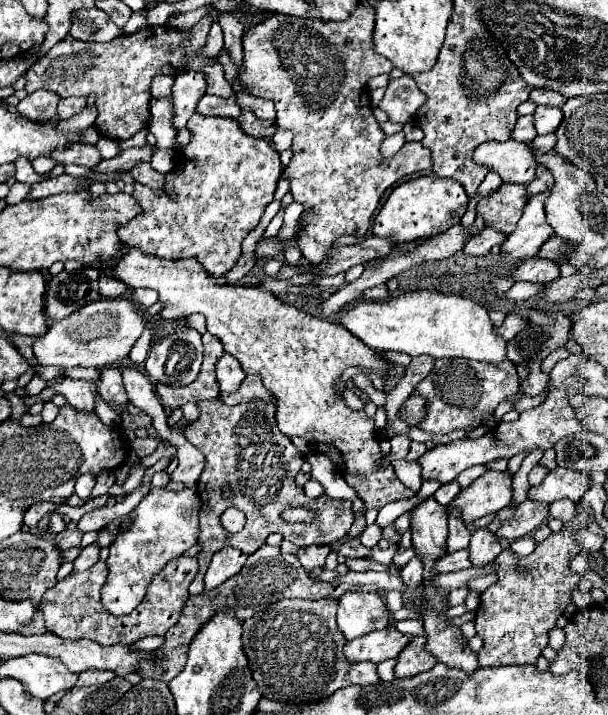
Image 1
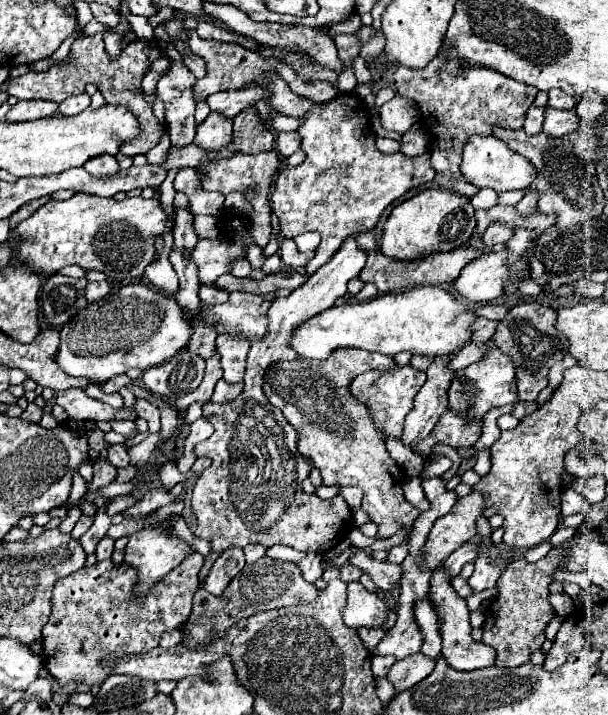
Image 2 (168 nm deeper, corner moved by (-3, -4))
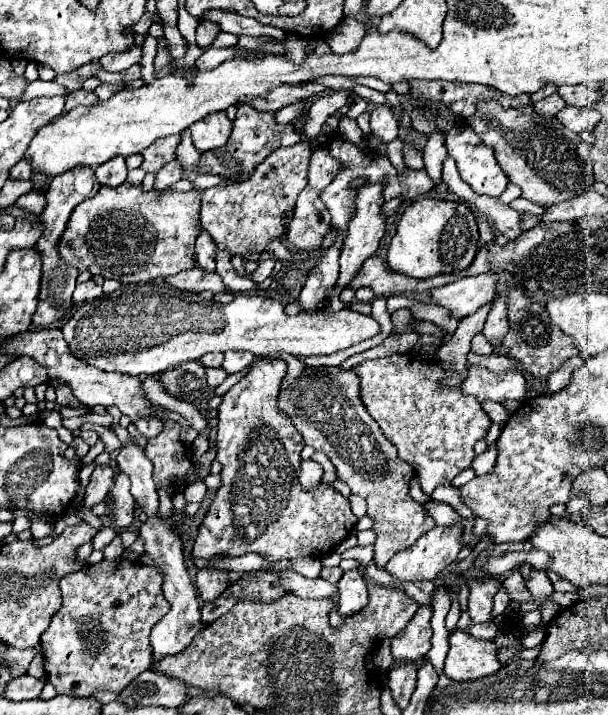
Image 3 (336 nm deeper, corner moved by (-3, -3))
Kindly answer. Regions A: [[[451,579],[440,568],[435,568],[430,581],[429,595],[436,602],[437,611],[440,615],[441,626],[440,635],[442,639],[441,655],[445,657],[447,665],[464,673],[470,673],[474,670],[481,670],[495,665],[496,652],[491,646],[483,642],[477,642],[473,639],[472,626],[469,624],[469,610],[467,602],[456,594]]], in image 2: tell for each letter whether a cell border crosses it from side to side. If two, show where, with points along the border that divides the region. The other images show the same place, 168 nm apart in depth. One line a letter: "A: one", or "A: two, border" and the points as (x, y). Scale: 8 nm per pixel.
A: one

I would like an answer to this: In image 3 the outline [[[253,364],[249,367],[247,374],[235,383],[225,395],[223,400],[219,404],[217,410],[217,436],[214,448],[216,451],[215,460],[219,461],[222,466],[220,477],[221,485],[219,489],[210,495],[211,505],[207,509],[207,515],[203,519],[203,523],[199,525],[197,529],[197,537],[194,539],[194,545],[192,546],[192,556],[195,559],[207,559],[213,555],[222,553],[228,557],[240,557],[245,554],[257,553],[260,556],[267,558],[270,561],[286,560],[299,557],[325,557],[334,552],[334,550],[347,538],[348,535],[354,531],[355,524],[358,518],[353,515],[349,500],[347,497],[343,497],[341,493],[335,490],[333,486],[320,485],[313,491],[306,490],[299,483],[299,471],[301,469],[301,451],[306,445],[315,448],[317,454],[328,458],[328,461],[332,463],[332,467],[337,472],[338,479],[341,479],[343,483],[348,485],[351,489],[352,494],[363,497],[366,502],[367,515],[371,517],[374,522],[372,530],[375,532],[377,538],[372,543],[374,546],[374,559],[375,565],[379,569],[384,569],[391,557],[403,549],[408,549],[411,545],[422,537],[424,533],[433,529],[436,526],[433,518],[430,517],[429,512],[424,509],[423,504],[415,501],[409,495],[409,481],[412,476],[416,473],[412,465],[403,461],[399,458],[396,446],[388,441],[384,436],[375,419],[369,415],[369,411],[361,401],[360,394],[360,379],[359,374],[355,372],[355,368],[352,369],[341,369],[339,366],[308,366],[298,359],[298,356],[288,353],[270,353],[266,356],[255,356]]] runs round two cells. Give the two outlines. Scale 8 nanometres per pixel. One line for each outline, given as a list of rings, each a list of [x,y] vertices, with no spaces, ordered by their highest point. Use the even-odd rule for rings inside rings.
[[[270,353],[269,359],[283,359],[287,363],[287,371],[278,393],[278,407],[293,423],[295,429],[303,436],[305,445],[315,448],[317,454],[328,458],[332,467],[337,472],[338,479],[348,485],[352,494],[363,497],[366,502],[367,515],[374,522],[372,530],[377,538],[372,543],[374,546],[375,565],[384,569],[391,557],[411,545],[422,537],[424,533],[436,526],[429,512],[423,504],[415,501],[409,495],[409,481],[416,473],[412,465],[399,458],[396,446],[384,436],[375,419],[361,401],[360,379],[355,368],[341,369],[339,366],[308,366],[298,359],[298,356],[288,353]]]
[[[255,356],[252,363],[247,374],[223,395],[217,410],[214,448],[217,450],[215,460],[222,466],[221,485],[210,495],[211,505],[197,529],[192,556],[207,559],[222,553],[233,558],[257,553],[270,561],[328,556],[352,534],[358,518],[353,515],[348,498],[333,486],[321,484],[309,491],[299,483],[299,471],[302,471],[300,455],[306,445],[291,419],[278,407],[278,393],[287,363],[283,359],[269,359],[267,356]]]

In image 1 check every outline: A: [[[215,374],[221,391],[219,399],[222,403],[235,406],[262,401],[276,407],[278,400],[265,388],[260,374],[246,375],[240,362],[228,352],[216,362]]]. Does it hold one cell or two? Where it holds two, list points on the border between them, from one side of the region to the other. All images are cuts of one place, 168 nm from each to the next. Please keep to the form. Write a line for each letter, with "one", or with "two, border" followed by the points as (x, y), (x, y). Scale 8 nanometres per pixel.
A: two, border (247, 375), (242, 380), (238, 389), (231, 392), (221, 392)

